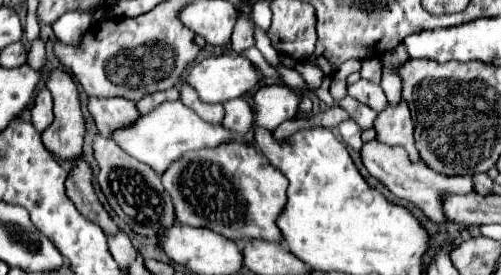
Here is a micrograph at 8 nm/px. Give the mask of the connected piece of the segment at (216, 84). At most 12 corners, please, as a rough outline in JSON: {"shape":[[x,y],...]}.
{"shape":[[243,55],[207,57],[185,81],[205,103],[251,93],[263,73]]}

